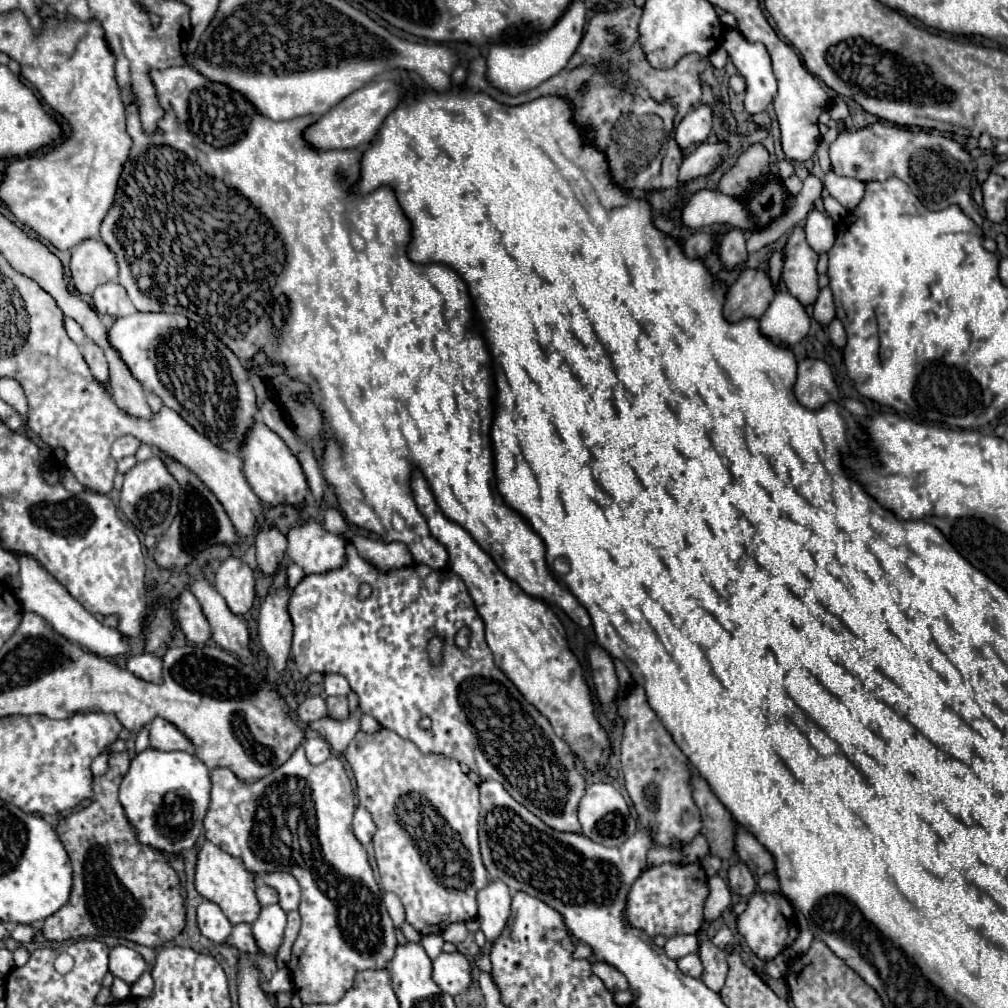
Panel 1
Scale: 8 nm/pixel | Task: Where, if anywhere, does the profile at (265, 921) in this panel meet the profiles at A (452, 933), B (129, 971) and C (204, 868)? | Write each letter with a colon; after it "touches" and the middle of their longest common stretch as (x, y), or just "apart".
A: apart
B: apart
C: touches (257, 915)

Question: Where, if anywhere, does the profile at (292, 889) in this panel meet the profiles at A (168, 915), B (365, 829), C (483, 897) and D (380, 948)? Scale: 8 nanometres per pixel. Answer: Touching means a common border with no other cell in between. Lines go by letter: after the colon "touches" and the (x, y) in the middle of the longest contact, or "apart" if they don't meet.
A: apart
B: apart
C: apart
D: touches (293, 878)

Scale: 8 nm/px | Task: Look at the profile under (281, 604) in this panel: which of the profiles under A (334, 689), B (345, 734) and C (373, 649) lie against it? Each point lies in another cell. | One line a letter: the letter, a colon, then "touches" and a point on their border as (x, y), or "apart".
A: apart
B: apart
C: touches (292, 623)

